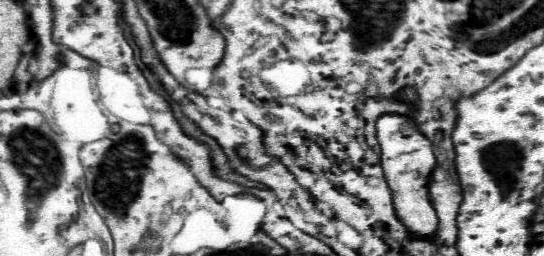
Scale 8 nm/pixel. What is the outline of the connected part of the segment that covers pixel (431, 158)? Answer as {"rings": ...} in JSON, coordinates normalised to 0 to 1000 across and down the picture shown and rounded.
{"rings":[[[704,441],[693,465],[693,551],[700,566],[700,652],[715,738],[722,746],[722,801],[730,848],[759,910],[759,926],[796,926],[803,895],[803,840],[789,785],[789,684],[800,660],[800,605],[792,551],[770,512],[752,449]]]}

